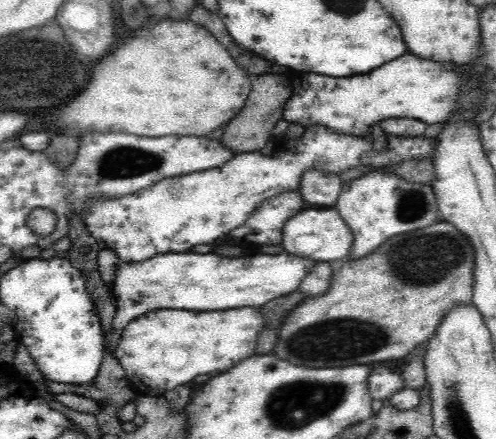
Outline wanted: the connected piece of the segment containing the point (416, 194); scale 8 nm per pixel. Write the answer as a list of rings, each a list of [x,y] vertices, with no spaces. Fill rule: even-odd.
[[[388,170],[370,172],[352,184],[344,184],[336,202],[336,210],[344,218],[344,224],[348,226],[350,234],[354,236],[348,262],[358,262],[368,258],[378,248],[382,248],[386,240],[394,236],[416,232],[420,228],[428,228],[430,224],[440,222],[438,218],[440,210],[434,188],[430,184],[402,180],[398,174]]]

